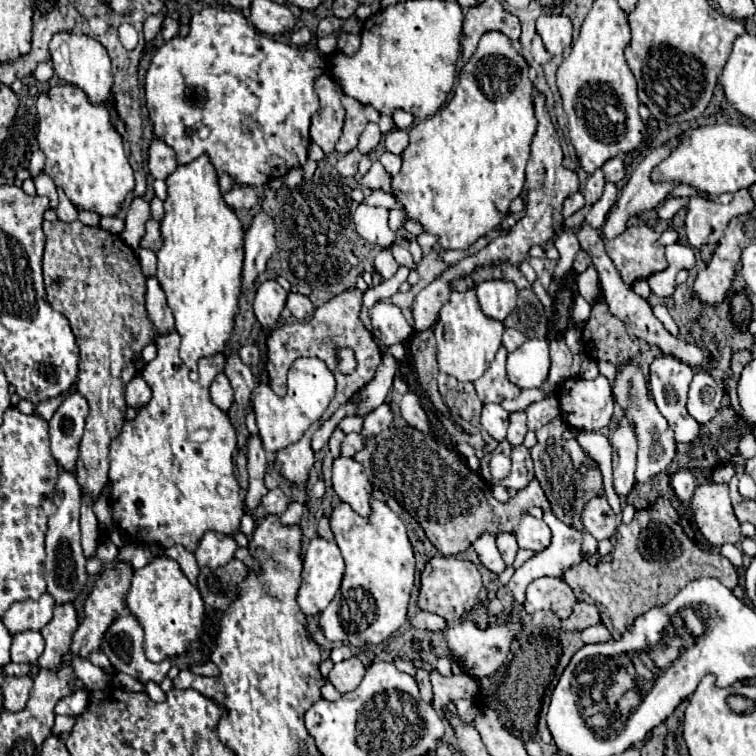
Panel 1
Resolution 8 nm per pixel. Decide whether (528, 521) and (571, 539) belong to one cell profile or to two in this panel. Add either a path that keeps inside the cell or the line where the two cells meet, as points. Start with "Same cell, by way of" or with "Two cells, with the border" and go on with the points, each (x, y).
Two cells, with the border (539, 552), (545, 550), (545, 548), (548, 548), (551, 545), (552, 538), (551, 529), (547, 526), (547, 523), (542, 519)

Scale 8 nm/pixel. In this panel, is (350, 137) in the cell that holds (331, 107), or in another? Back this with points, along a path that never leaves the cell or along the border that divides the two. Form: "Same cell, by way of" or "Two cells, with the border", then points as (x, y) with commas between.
Two cells, with the border (335, 151), (343, 131), (346, 116), (346, 110), (341, 102), (338, 91)

